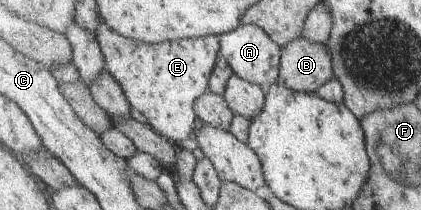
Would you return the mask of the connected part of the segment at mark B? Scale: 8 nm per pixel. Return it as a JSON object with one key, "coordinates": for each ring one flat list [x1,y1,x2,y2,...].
{"coordinates":[[302,37,283,48,278,83,295,92,318,93,334,78,333,72,327,45]]}

